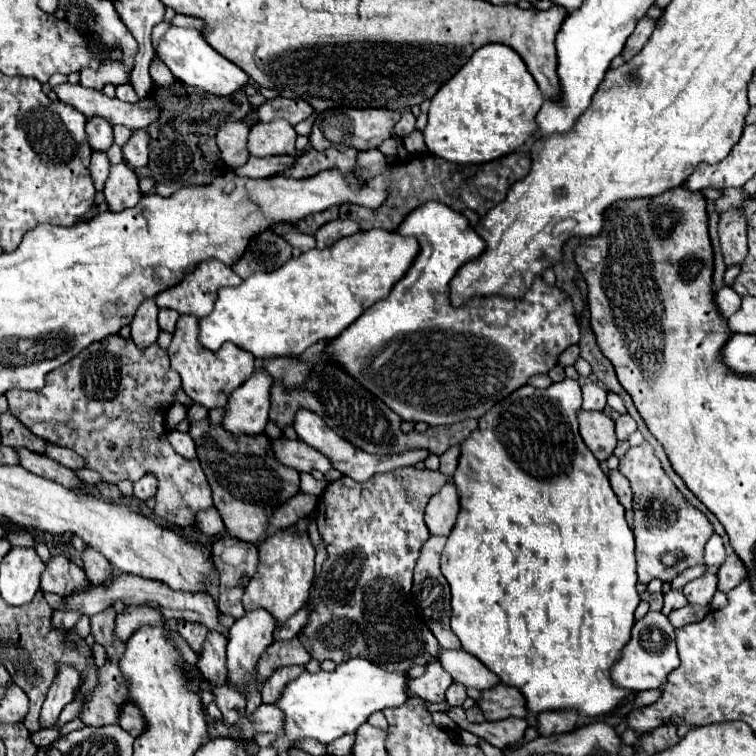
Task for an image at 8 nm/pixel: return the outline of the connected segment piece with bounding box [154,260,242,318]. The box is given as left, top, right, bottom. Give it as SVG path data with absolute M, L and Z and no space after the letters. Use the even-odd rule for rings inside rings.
M206 260L206 262L200 262L194 272L190 272L188 276L184 276L184 280L160 294L156 294L156 304L158 308L172 308L180 314L192 314L196 318L202 318L202 316L208 316L214 308L214 300L216 300L216 292L224 286L240 286L242 278L236 276L232 272L230 266L218 262L218 260Z

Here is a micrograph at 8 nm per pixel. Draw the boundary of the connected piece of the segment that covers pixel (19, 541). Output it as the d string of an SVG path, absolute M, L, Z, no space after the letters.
M8 530L6 538L10 540L12 546L36 546L34 532L30 532L30 530L16 530L16 532Z

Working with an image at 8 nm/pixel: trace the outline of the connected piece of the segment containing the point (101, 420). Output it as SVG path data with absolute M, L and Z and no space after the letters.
M118 334L106 336L100 342L90 344L68 364L52 370L46 376L46 386L42 390L8 390L8 406L10 412L36 436L46 442L66 446L80 454L86 460L86 468L96 470L104 482L116 484L120 480L136 482L146 474L154 474L158 480L156 492L156 508L154 512L178 526L188 526L194 522L194 514L198 510L206 510L212 506L210 486L200 468L200 460L188 460L174 452L168 444L168 434L164 428L166 410L176 404L176 390L180 390L180 376L170 368L168 350L152 344L144 350L136 348L132 338L122 338Z

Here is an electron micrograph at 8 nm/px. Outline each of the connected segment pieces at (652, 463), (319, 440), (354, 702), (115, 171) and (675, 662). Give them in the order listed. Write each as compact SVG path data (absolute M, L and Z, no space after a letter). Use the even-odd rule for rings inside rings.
M644 440L640 446L630 448L622 458L618 470L630 480L634 492L634 538L636 538L636 562L638 562L638 582L648 584L652 578L670 582L682 570L704 564L702 552L704 544L712 536L712 524L708 518L690 506L674 482L664 474L654 448ZM666 552L682 554L674 566L664 566L660 556Z
M300 408L300 410L296 412L296 416L294 416L294 430L296 430L296 434L298 434L298 438L300 438L302 442L306 442L308 446L316 448L316 450L322 452L324 456L328 456L330 462L332 462L332 466L334 466L336 470L340 470L342 474L350 476L350 478L356 480L356 482L366 482L368 478L372 478L372 476L378 474L378 472L388 472L388 470L400 468L400 466L414 466L414 464L418 464L418 462L424 462L424 460L430 456L430 452L428 452L428 450L422 450L422 448L408 450L408 452L400 452L400 454L396 454L396 456L376 456L376 454L368 454L368 452L356 448L354 444L348 444L348 440L344 440L342 436L336 436L336 432L332 432L332 428L328 428L320 416L316 416L314 412L310 412L310 410L306 410L306 408Z
M352 658L344 664L338 664L334 672L304 672L284 686L276 702L276 706L284 712L284 728L270 746L276 752L286 752L300 738L314 738L322 744L330 744L344 734L356 732L356 728L364 724L372 712L396 708L406 702L404 682L406 674L388 672L364 658Z
M120 162L110 168L110 176L106 178L104 196L112 212L120 212L132 208L140 202L142 192L138 188L138 176L126 162Z
M648 612L642 620L638 620L632 628L630 642L622 648L622 656L616 660L616 664L610 670L612 680L626 690L650 690L658 688L666 682L666 676L680 666L678 654L676 654L676 642L674 642L674 628L662 612Z

